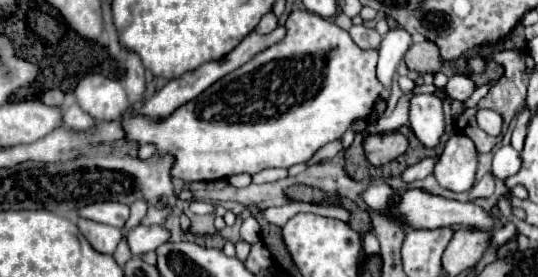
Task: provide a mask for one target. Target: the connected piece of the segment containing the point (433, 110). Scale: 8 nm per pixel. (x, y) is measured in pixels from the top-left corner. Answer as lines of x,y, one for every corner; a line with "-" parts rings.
433,94
411,96
409,126
423,146
437,148
441,136
445,134
443,100

